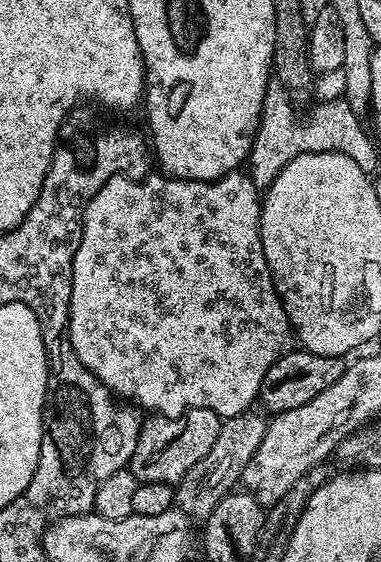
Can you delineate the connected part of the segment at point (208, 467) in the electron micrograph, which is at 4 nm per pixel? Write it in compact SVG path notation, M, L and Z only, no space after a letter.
M242 411L236 417L223 419L220 437L216 437L212 449L208 449L208 453L204 453L204 457L200 457L200 461L196 461L196 465L192 465L192 469L188 469L188 473L184 473L184 477L176 484L177 510L190 516L191 520L207 519L212 509L216 509L219 501L235 490L241 480L244 465L252 459L252 453L260 445L268 426L267 416L257 415L256 411Z

